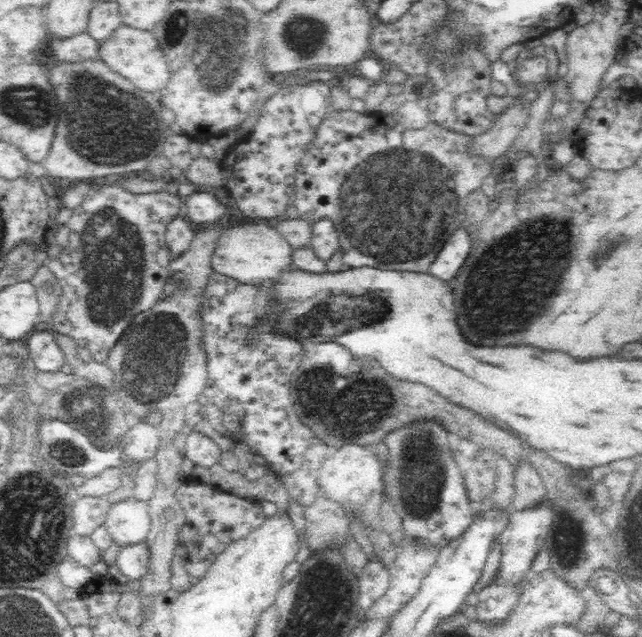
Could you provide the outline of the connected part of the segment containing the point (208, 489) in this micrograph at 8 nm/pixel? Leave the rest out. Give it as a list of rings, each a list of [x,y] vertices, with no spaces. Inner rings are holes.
[[[180,482],[175,492],[177,501],[186,515],[186,520],[177,535],[177,546],[182,550],[175,550],[171,562],[171,586],[174,587],[174,580],[178,583],[178,591],[189,589],[191,585],[205,574],[210,563],[214,562],[215,556],[222,553],[228,544],[240,539],[240,522],[244,514],[244,522],[248,524],[250,531],[258,527],[265,518],[262,503],[257,500],[234,497],[223,493],[215,487],[200,482]]]

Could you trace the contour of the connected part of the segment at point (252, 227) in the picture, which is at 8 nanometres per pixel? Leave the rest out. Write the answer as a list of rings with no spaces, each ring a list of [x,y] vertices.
[[[256,222],[240,228],[225,226],[222,234],[218,238],[211,262],[215,272],[234,278],[242,284],[262,285],[280,281],[286,272],[298,269],[293,264],[295,249],[274,227],[273,222]]]

